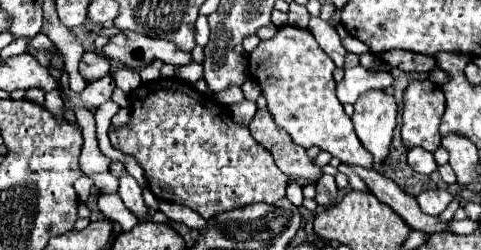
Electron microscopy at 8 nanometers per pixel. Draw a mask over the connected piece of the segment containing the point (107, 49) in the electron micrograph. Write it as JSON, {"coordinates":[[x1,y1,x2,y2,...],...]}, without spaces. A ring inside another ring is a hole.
{"coordinates":[[123,30,111,36,109,42,103,46,101,54,131,70,141,70,157,58,173,66,183,66,191,62,191,54,181,52,173,42,147,38,131,30]]}

